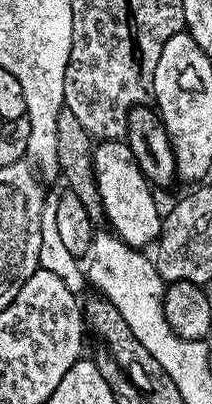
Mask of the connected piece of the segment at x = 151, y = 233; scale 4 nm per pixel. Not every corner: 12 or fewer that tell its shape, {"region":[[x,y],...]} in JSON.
{"region":[[124,140],[98,142],[104,218],[131,248],[158,238],[156,194]]}

